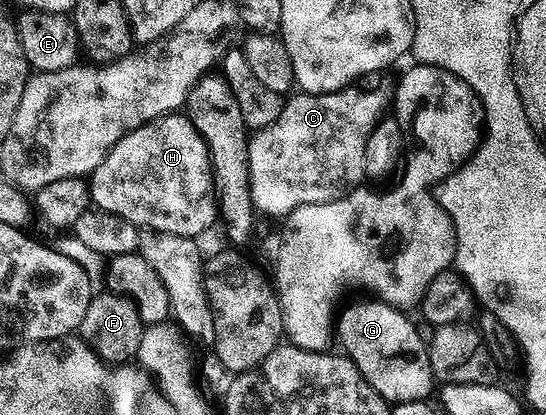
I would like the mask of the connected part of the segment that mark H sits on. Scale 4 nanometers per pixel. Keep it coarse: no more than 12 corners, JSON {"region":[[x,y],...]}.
{"region":[[186,113],[127,131],[89,202],[198,239],[217,222],[207,145]]}

